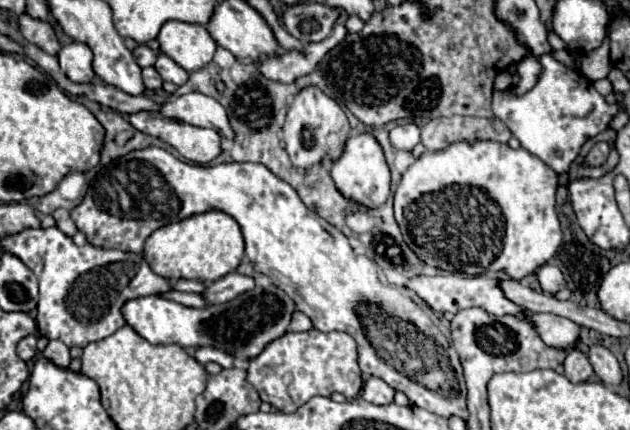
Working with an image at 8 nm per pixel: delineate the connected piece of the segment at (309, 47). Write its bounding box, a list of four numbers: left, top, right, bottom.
[258,24,346,84]

